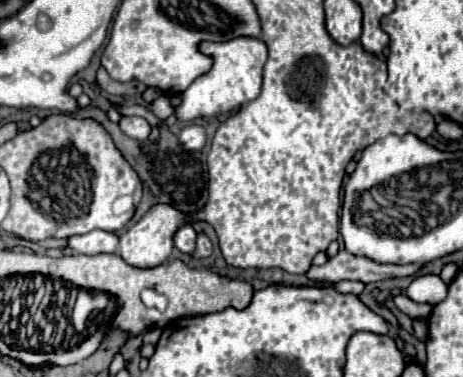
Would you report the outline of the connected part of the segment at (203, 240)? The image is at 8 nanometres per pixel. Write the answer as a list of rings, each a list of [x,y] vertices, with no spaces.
[[[199,233],[197,235],[197,245],[195,245],[195,251],[193,251],[193,257],[197,259],[203,259],[203,257],[209,257],[211,255],[211,241],[207,235]]]

